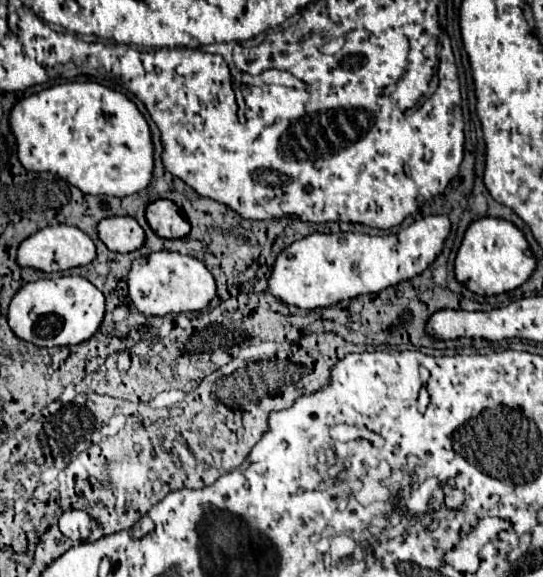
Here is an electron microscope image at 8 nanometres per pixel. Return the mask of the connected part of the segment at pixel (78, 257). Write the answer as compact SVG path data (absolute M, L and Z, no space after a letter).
M72 225L44 227L42 231L36 231L34 235L30 235L30 239L22 241L22 245L18 247L18 263L22 267L34 267L34 269L40 269L46 273L88 265L94 261L94 257L96 257L94 241L82 229L72 227Z

